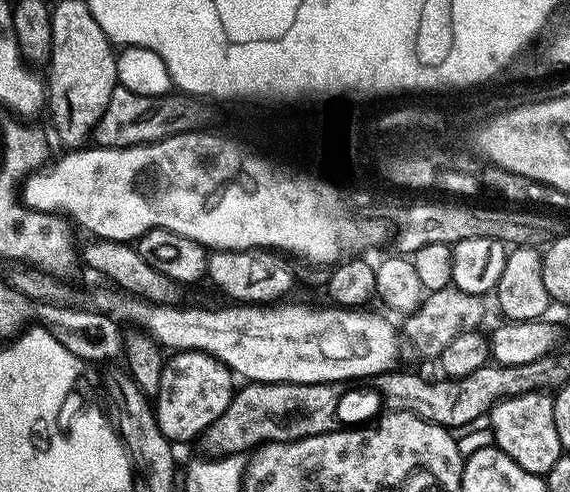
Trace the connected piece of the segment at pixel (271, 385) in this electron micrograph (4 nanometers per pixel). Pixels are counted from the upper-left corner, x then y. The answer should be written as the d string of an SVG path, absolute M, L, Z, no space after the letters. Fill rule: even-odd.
M251 382L243 385L235 393L226 411L216 419L200 436L203 455L214 460L223 460L229 454L242 454L253 451L263 442L295 442L308 436L327 434L335 429L338 409L342 406L341 385L333 382L317 382L316 384L300 384L299 382Z

